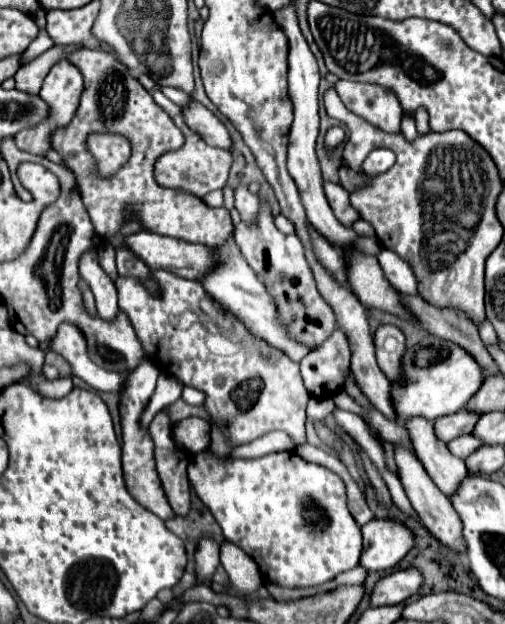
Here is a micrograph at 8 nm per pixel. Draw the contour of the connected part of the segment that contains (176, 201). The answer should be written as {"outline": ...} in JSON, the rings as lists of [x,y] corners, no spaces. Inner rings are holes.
{"outline":[[[81,48],[71,52],[67,60],[81,70],[85,78],[85,90],[71,124],[51,132],[51,148],[57,150],[65,164],[77,174],[81,196],[95,232],[103,238],[111,238],[133,214],[137,214],[143,228],[155,234],[205,244],[209,248],[223,244],[223,240],[233,234],[233,224],[227,208],[211,208],[197,196],[175,192],[175,188],[163,188],[153,176],[157,158],[167,150],[181,148],[185,142],[181,130],[173,124],[169,114],[155,104],[151,94],[129,74],[121,62],[117,62],[113,54],[85,54]],[[91,132],[115,132],[131,140],[133,154],[111,180],[93,176],[93,156],[85,146],[85,138]]]}

